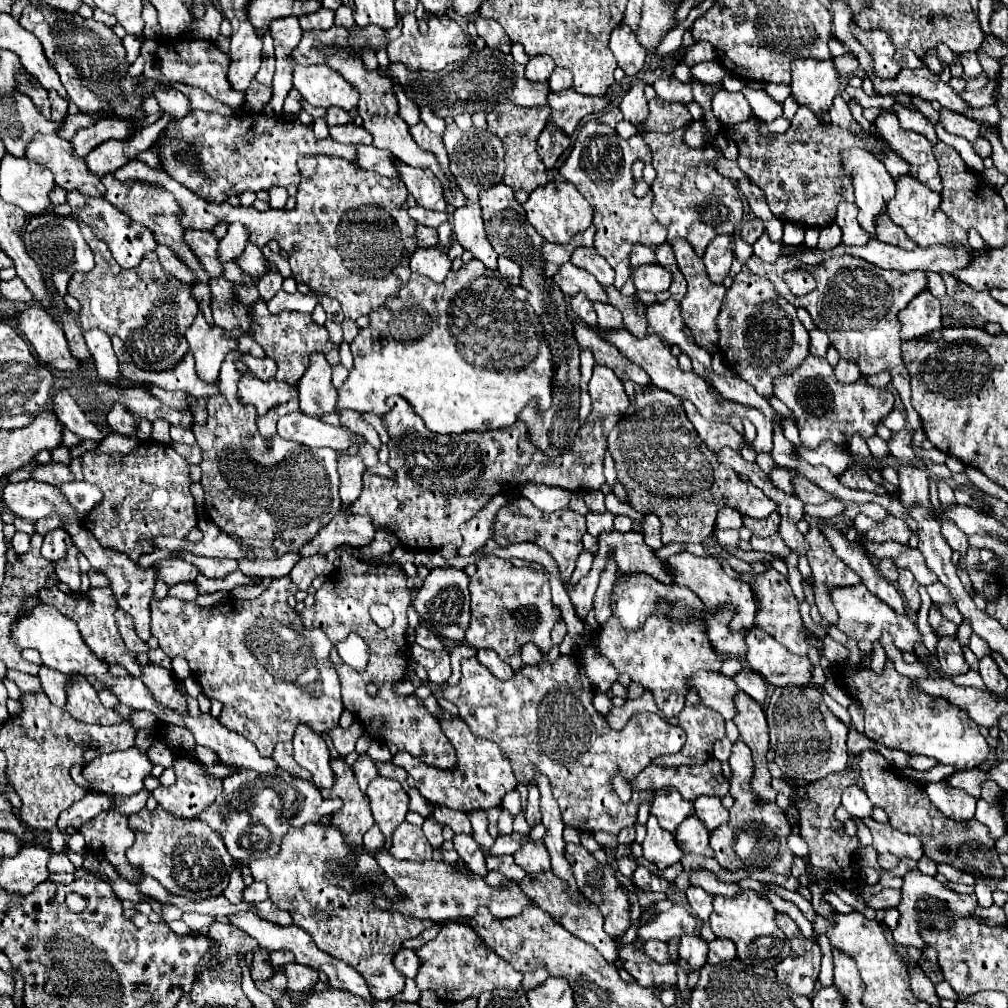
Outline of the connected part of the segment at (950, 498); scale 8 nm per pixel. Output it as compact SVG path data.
M940 481L940 483L938 483L938 495L940 495L940 503L956 503L954 489L952 489L952 485L948 485L946 481Z

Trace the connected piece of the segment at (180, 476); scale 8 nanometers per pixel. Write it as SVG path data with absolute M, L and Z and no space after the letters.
M144 441L120 463L114 463L108 455L82 455L84 479L98 485L104 493L104 499L82 523L106 549L122 551L134 561L140 555L154 553L150 551L150 539L154 539L154 535L186 537L196 529L196 507L190 493L188 463L170 445L150 443L156 441Z

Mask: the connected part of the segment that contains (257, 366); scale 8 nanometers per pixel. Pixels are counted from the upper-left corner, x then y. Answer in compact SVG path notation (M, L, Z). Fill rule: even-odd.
M248 357L248 369L252 369L252 373L262 381L270 381L276 375L276 363L268 357L264 357L264 359Z

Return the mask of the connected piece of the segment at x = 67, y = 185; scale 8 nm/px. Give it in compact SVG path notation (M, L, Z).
M56 133L34 135L24 157L50 169L54 173L56 185L64 187L66 191L78 189L80 193L92 197L104 195L102 181L90 173L90 169L86 169L84 159L74 159L74 155L70 155L70 143Z

